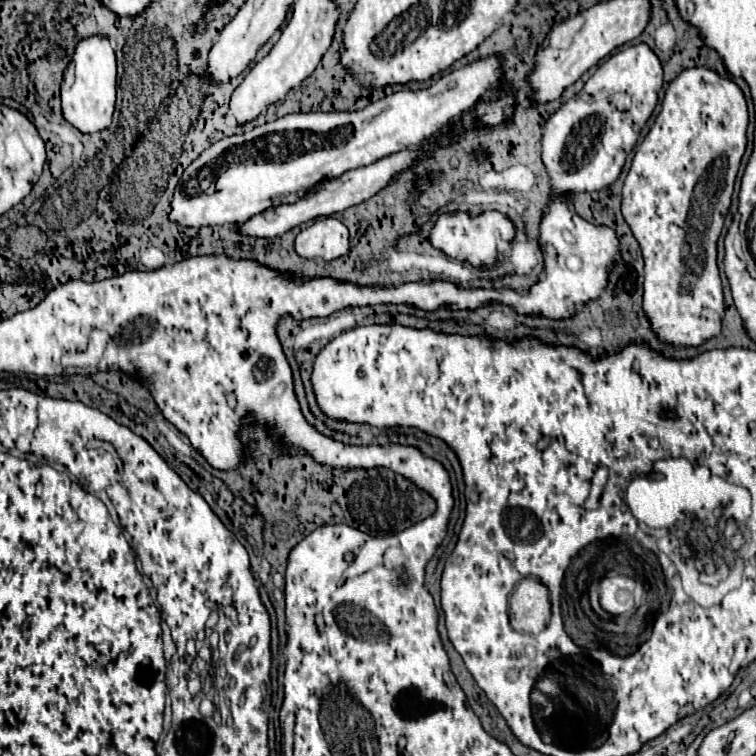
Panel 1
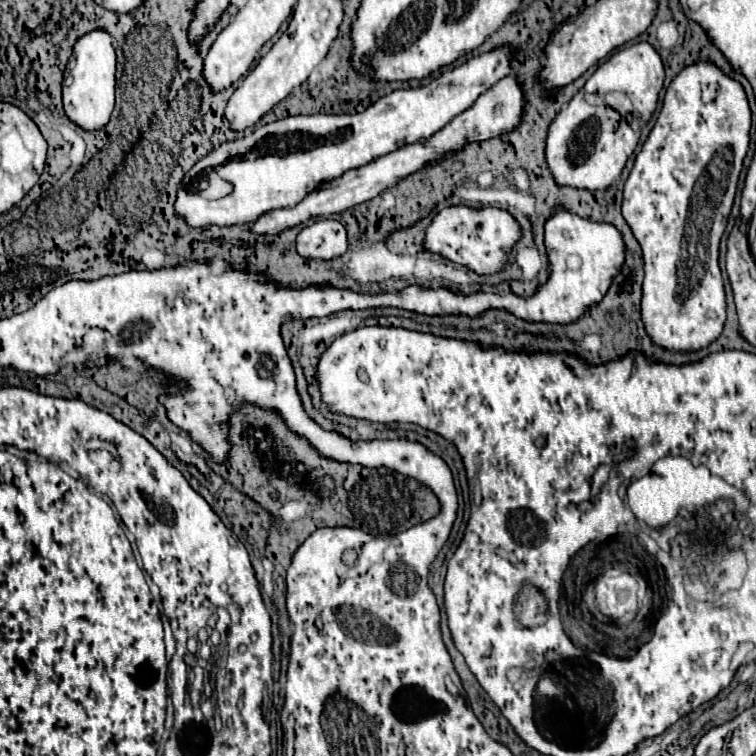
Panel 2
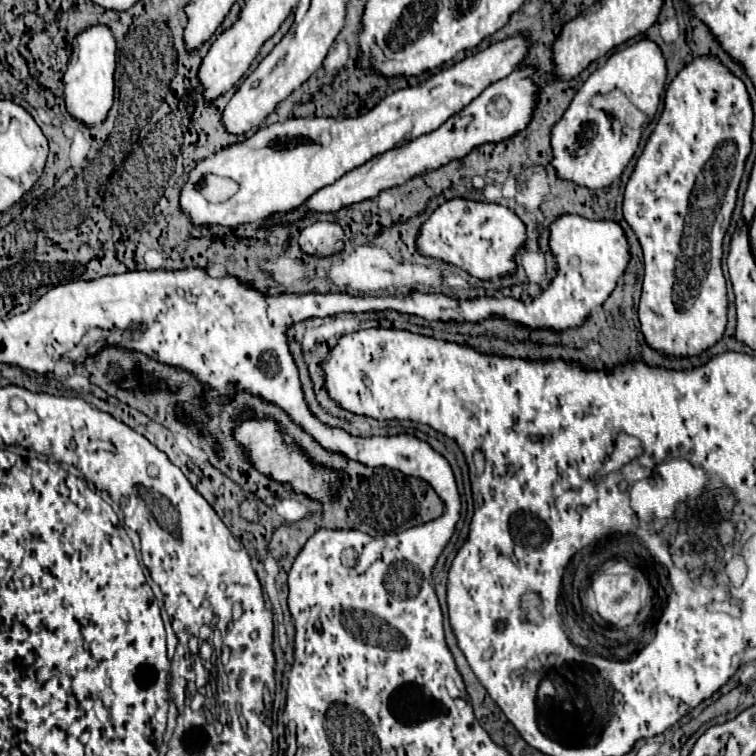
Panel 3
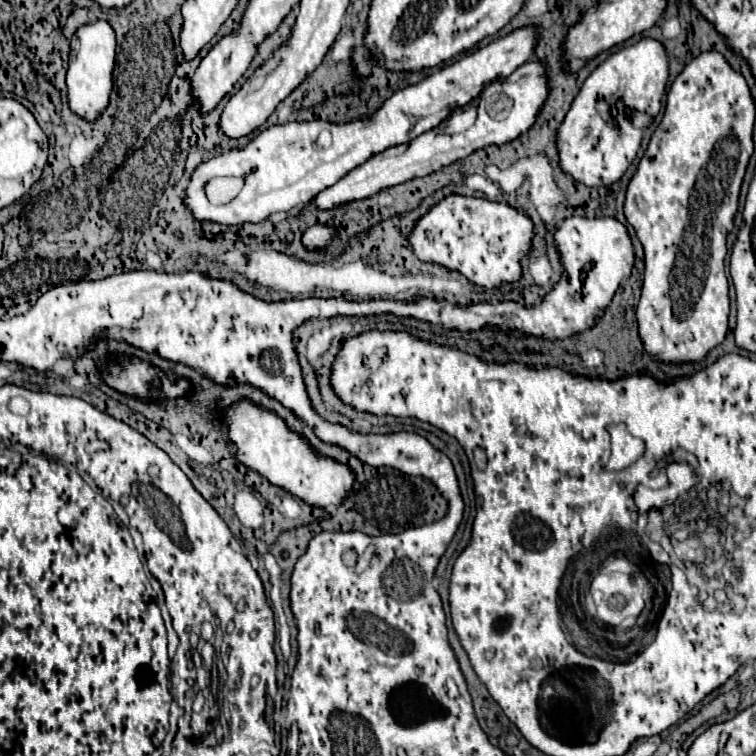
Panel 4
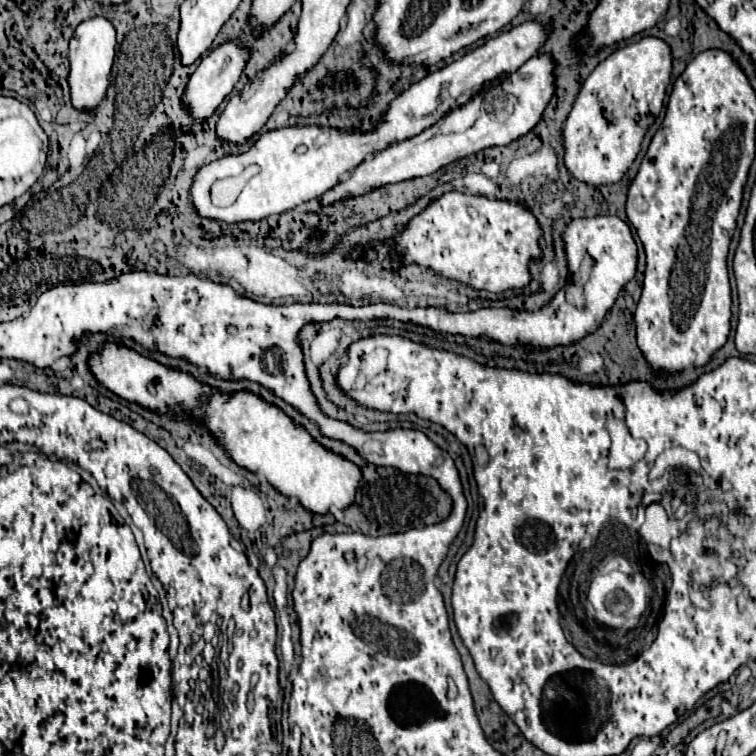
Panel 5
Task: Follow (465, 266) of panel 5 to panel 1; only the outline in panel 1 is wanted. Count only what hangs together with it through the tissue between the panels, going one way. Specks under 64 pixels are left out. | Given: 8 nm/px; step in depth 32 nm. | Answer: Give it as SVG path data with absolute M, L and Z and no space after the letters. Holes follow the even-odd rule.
M456 210L456 212L444 212L436 218L434 228L430 230L430 244L444 252L448 258L458 260L458 262L468 262L474 268L482 270L482 268L494 268L494 264L498 262L498 242L512 242L516 236L516 226L512 224L512 220L498 212L498 210L486 210L478 216L472 216L464 210Z

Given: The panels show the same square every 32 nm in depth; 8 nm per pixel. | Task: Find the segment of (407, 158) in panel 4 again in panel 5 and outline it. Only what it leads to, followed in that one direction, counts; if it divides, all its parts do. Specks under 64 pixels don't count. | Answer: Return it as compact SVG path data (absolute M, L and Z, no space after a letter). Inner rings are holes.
M538 52L522 68L518 68L518 72L506 76L506 80L498 80L498 82L490 84L482 92L482 112L480 112L480 118L470 128L460 130L460 132L446 132L444 120L440 120L440 122L432 124L430 128L426 128L424 132L384 148L382 152L374 154L370 160L364 160L354 170L354 174L350 176L348 182L336 184L336 188L322 194L322 198L320 198L322 204L328 206L346 196L366 194L368 190L372 190L376 186L432 174L432 172L440 170L442 166L448 166L454 160L466 158L466 156L476 154L490 146L506 146L512 140L528 134L540 122L544 108L548 106L548 102L552 100L552 96L556 92L554 68L556 68L556 62L554 62L552 54Z

